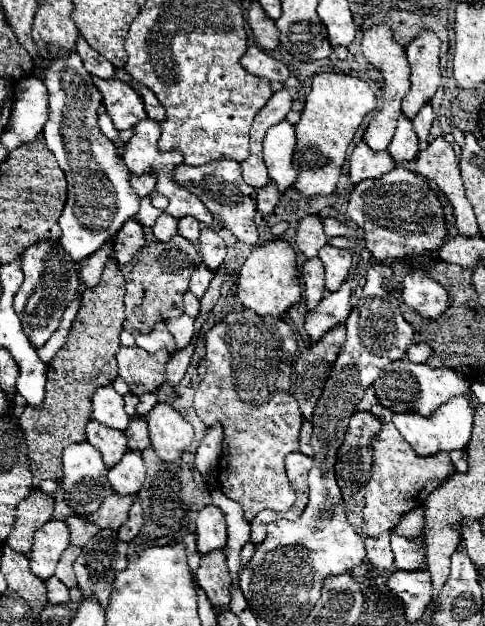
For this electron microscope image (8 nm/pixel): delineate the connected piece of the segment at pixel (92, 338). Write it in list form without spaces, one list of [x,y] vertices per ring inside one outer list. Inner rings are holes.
[[[111,257],[101,275],[101,283],[91,293],[83,293],[83,301],[67,341],[47,365],[45,401],[39,407],[27,405],[19,417],[19,425],[27,439],[33,487],[39,487],[43,479],[59,481],[63,477],[61,453],[67,445],[85,441],[85,425],[91,421],[91,395],[95,393],[95,387],[111,385],[117,377],[115,355],[121,347],[119,333],[123,331],[125,321],[123,297],[125,279],[117,261]]]

